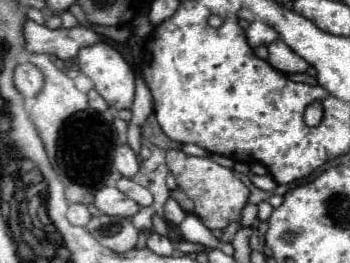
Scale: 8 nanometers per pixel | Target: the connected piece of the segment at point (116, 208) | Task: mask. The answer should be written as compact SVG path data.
M105 186L95 194L95 206L103 214L111 216L133 216L139 210L139 204L127 198L123 192L119 192L115 186Z

